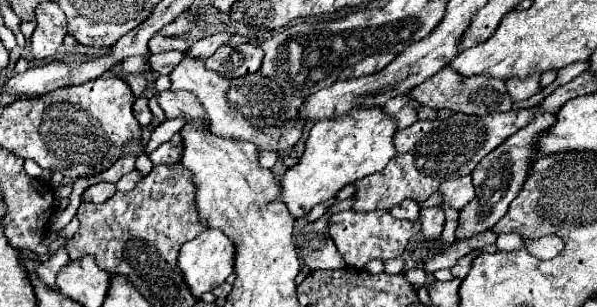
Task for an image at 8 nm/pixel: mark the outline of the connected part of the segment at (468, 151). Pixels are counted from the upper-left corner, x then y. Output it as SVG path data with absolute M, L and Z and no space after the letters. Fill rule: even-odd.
M534 108L492 112L484 118L454 112L448 118L418 120L416 124L398 130L394 136L398 154L388 162L388 166L382 172L360 178L360 182L356 182L354 210L390 210L406 198L412 198L416 202L428 200L442 182L468 176L486 154L490 154L516 130L526 126L534 114Z

